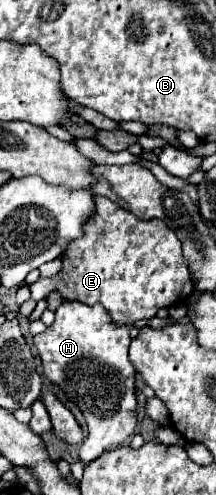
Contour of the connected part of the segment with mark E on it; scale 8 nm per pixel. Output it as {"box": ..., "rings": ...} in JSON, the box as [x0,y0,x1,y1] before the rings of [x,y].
{"box":[31,196,195,326],"rings":[[[95,196],[95,202],[97,216],[87,222],[85,234],[71,242],[61,256],[61,272],[55,278],[39,278],[31,284],[31,298],[39,302],[57,290],[63,300],[79,300],[89,306],[101,304],[117,324],[125,326],[153,318],[159,308],[185,302],[195,286],[175,232],[159,218],[141,220],[103,196]]]}

